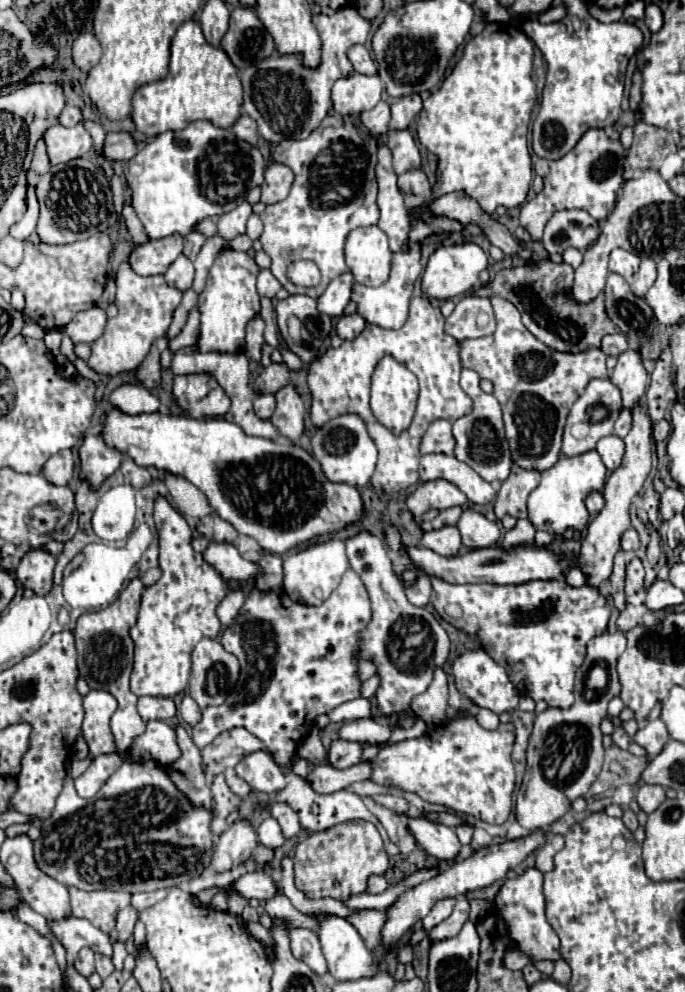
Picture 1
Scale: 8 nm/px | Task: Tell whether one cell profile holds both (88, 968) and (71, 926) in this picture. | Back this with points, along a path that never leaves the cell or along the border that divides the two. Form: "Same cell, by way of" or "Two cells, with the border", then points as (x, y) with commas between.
Two cells, with the border (80, 974), (76, 970), (76, 967), (74, 966), (74, 962), (77, 958), (78, 952), (80, 952), (82, 948), (88, 947), (91, 948), (95, 953)

